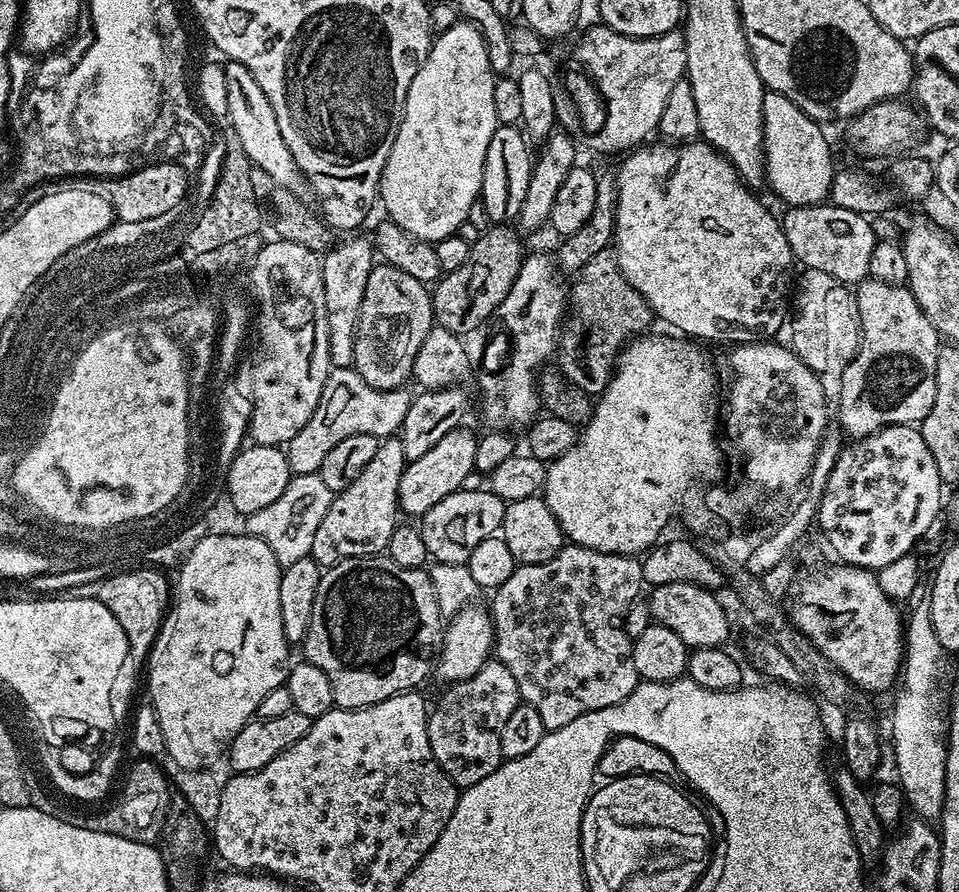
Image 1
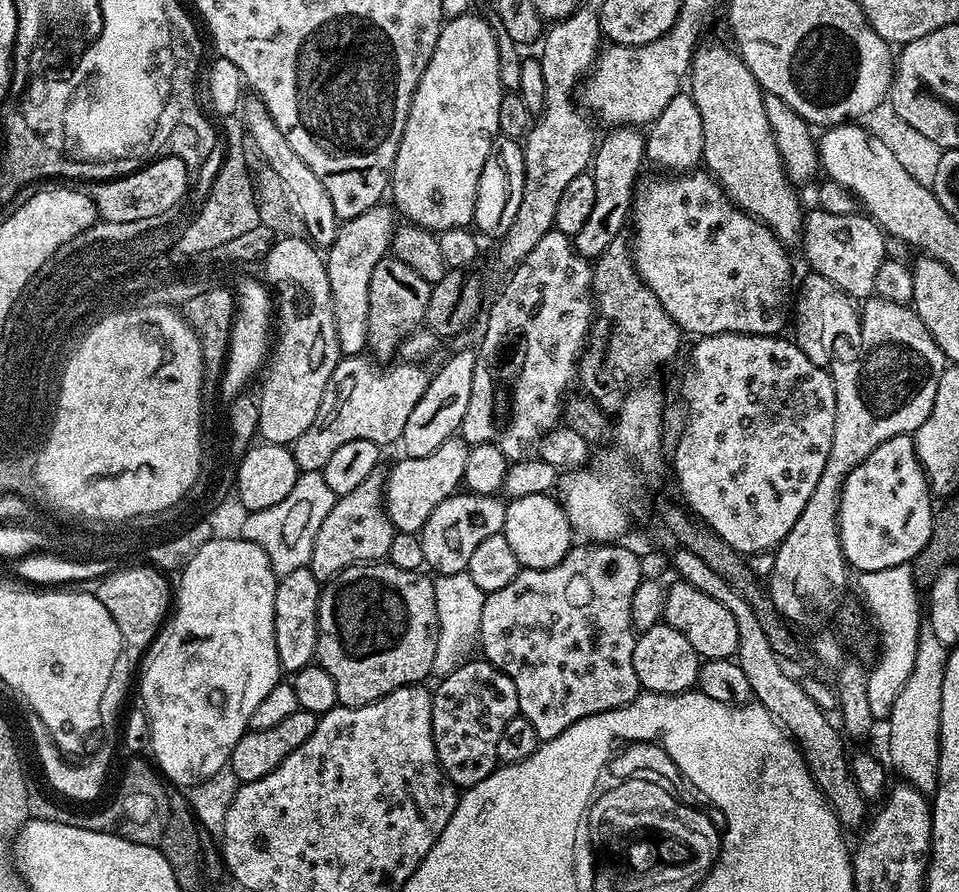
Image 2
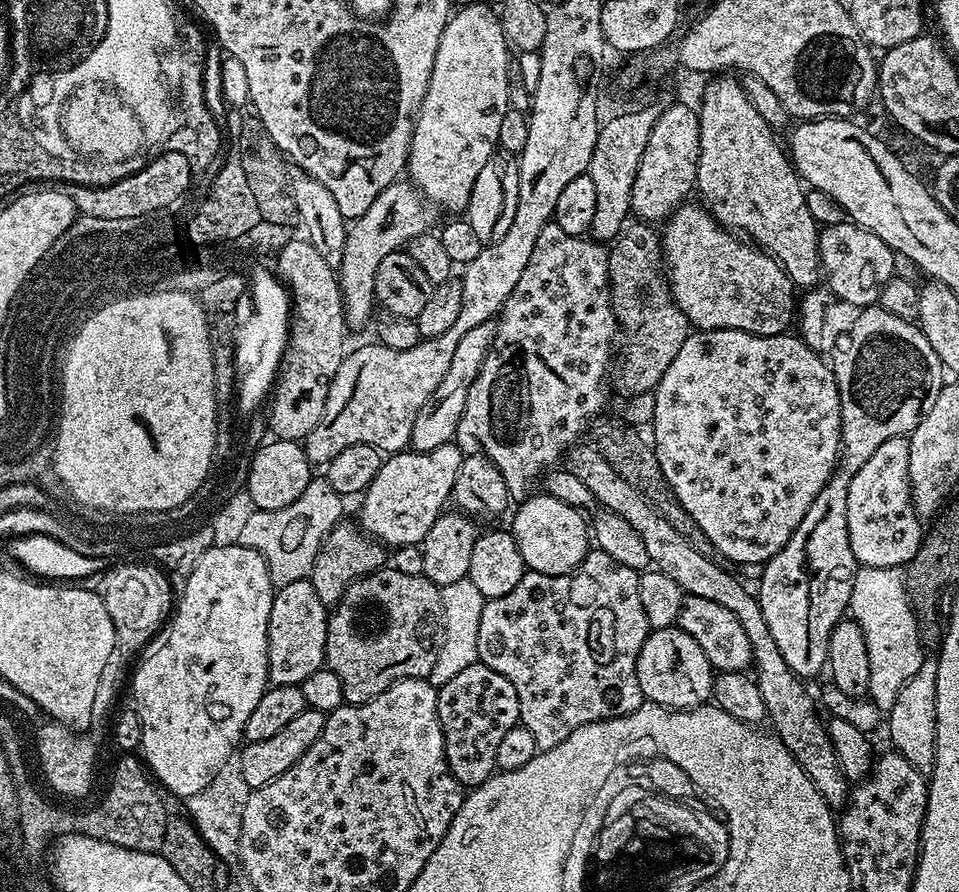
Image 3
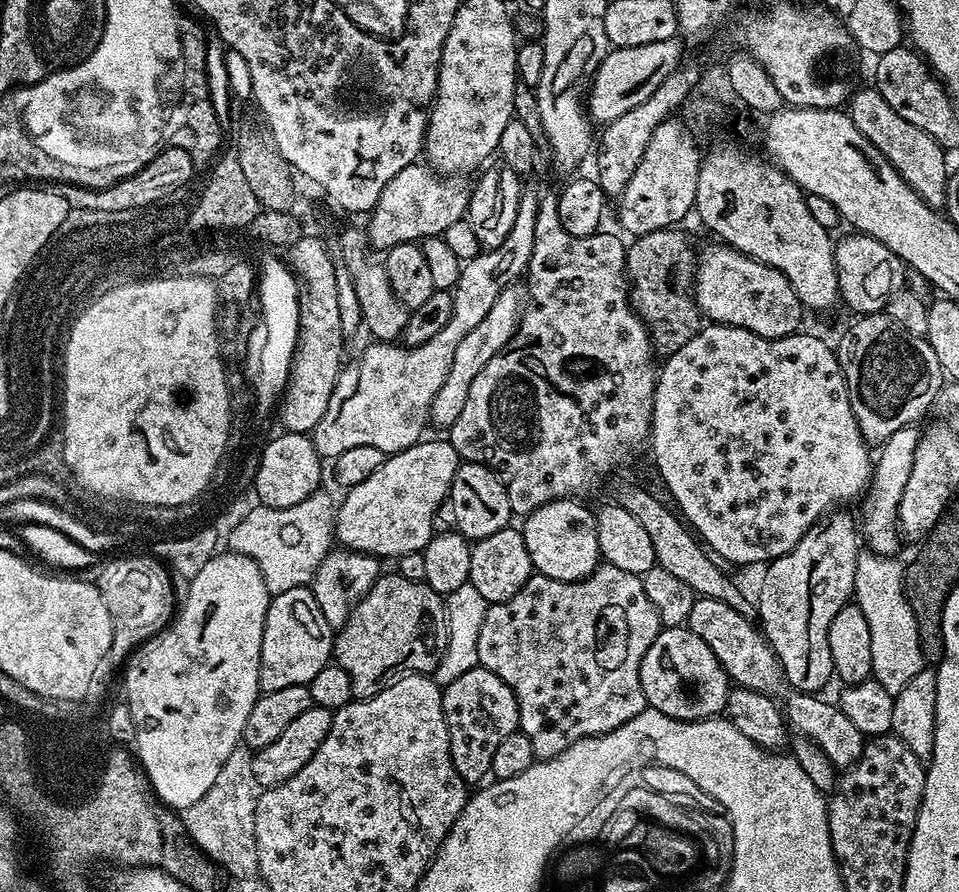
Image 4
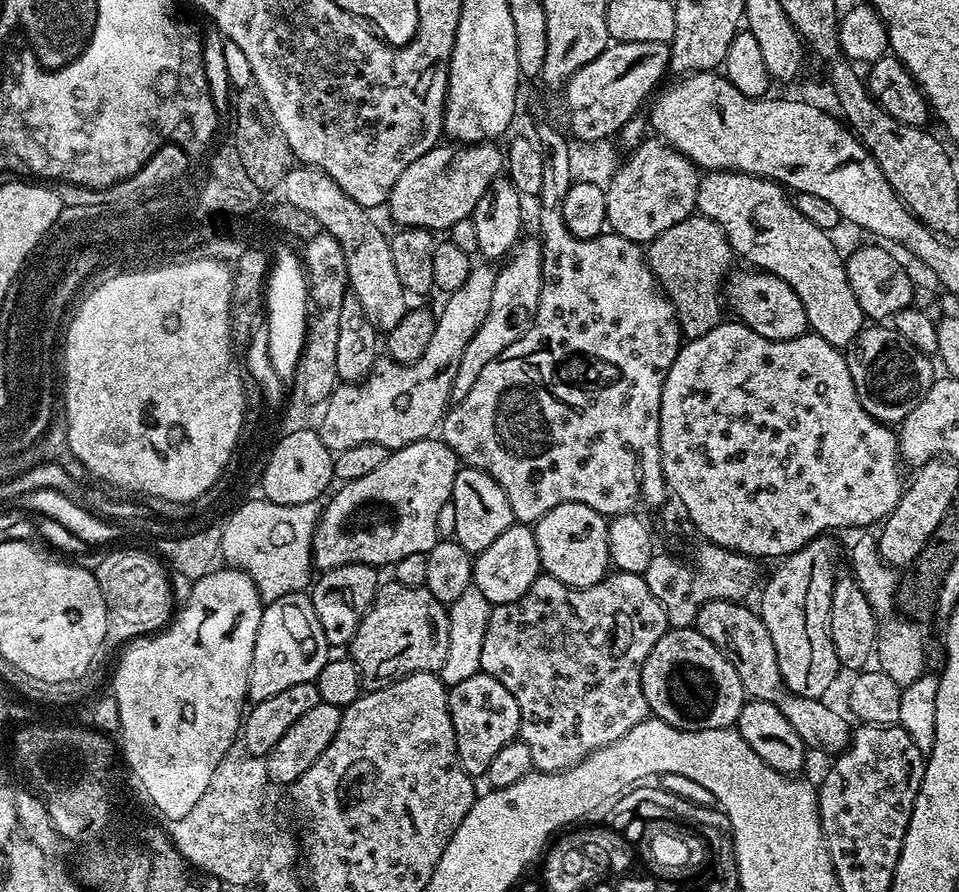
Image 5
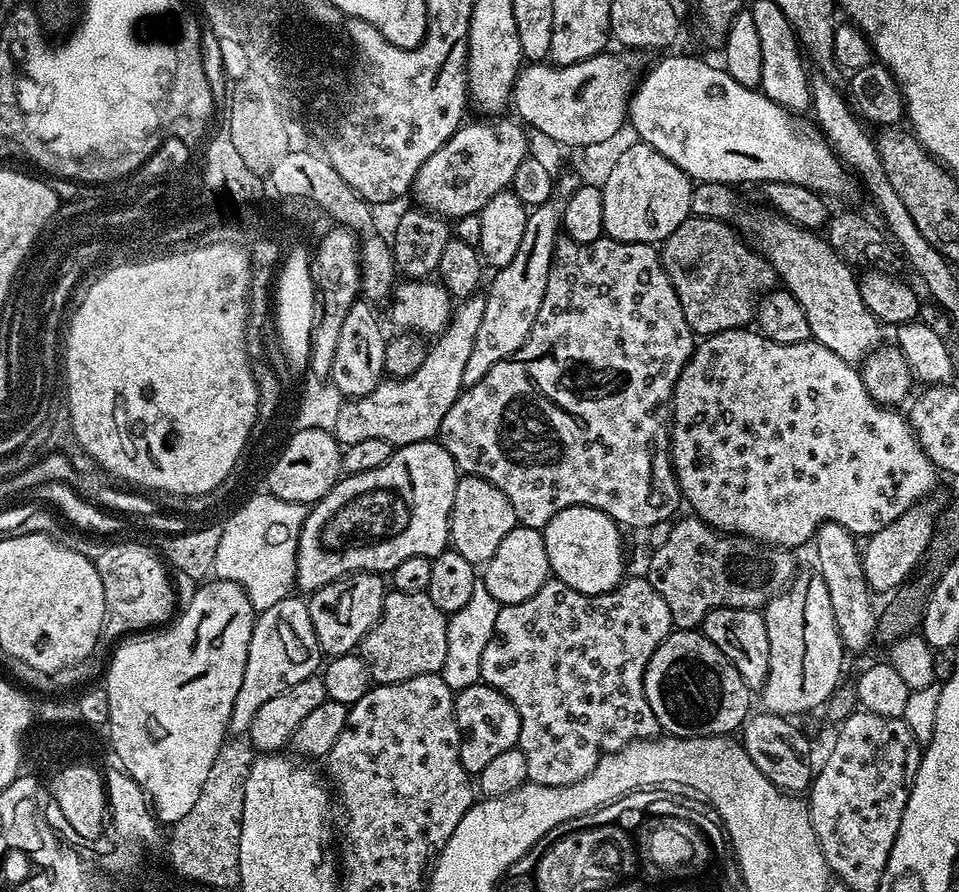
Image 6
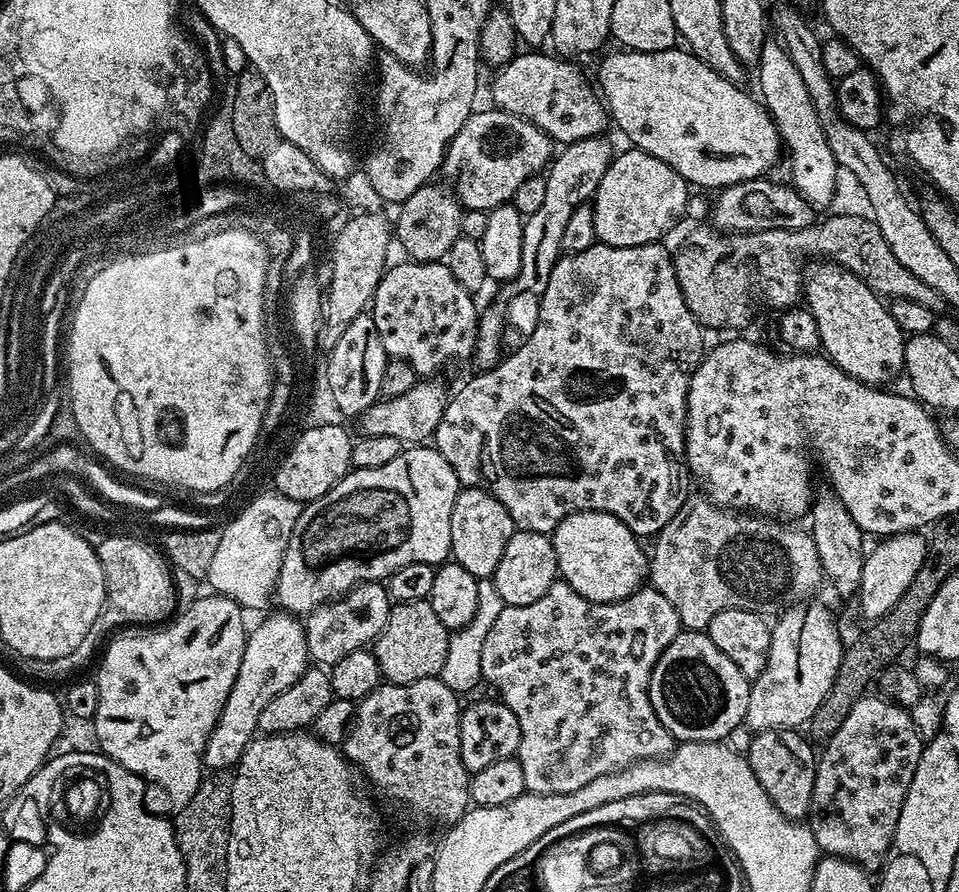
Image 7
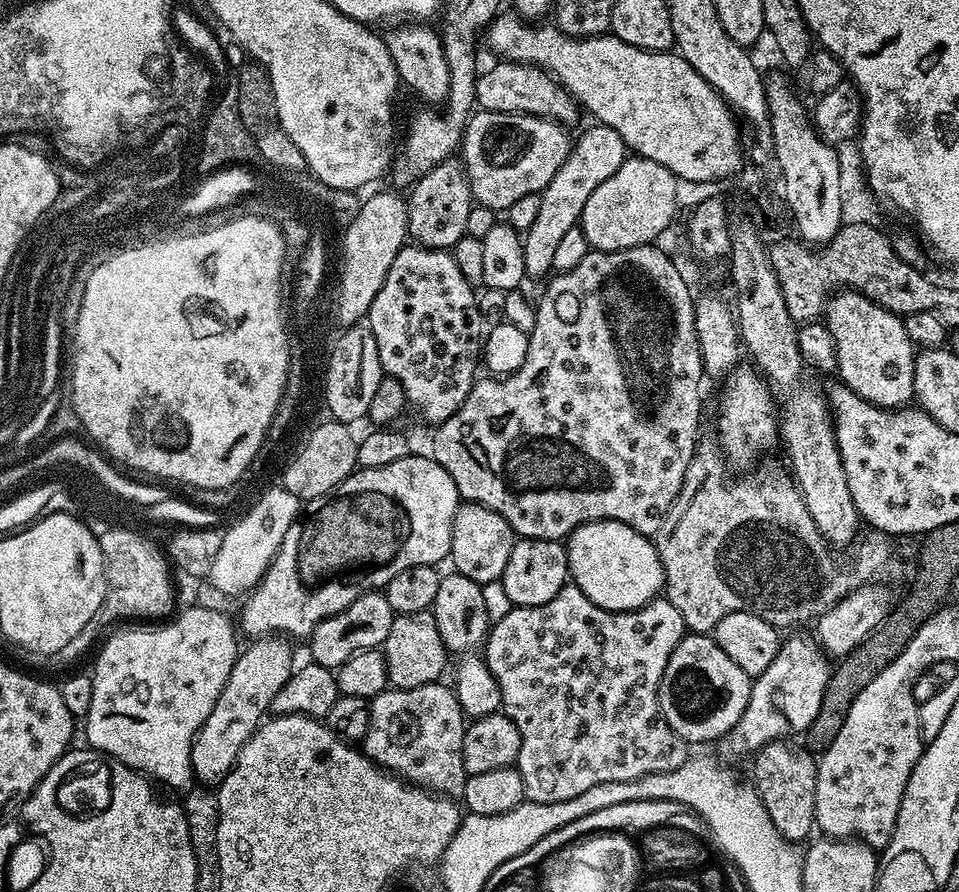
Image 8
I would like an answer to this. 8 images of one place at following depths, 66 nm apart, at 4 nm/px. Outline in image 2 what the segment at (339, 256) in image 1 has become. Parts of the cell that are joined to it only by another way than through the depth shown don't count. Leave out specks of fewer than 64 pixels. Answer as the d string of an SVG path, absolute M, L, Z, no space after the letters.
M377 206L343 221L326 252L330 294L334 310L334 324L338 330L338 346L344 356L359 356L368 347L368 319L370 318L370 277L374 266L389 255L392 235L398 227L398 216L391 207Z

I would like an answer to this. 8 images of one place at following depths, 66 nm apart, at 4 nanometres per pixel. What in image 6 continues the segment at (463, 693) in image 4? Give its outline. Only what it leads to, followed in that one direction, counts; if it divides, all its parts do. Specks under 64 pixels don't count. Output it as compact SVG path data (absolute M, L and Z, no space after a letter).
M483 682L459 689L454 696L456 721L460 731L460 761L470 774L479 774L498 754L520 742L518 710L498 690Z

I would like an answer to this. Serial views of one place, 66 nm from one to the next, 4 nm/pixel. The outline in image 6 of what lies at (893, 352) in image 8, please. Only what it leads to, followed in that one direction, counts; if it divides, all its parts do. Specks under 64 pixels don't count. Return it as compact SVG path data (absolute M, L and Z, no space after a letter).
M740 212L736 216L736 220L734 219L735 227L755 245L764 259L772 263L772 269L776 271L783 287L794 298L798 298L798 306L802 306L802 310L806 310L806 322L812 331L811 339L826 346L826 350L834 350L834 354L838 354L838 358L849 362L860 362L871 356L881 347L882 325L870 312L866 302L862 302L857 273L852 273L855 272L853 265L849 264L840 253L835 252L823 235L792 224L784 216L778 216L772 212L765 213Z

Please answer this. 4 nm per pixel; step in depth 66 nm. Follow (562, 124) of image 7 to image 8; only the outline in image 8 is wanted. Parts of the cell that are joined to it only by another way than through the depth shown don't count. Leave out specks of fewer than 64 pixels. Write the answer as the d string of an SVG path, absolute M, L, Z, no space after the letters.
M496 62L493 68L488 68L485 72L483 69L476 77L476 103L485 112L521 112L524 116L545 116L547 120L554 120L565 126L571 126L582 116L575 98L544 69L536 68L532 64Z

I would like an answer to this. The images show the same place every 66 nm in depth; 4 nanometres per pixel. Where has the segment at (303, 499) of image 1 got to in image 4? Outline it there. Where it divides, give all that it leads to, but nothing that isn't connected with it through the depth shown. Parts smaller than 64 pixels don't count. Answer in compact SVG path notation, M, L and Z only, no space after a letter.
M324 490L311 492L305 500L298 502L298 506L286 506L285 508L261 506L251 511L235 527L230 541L231 551L242 554L246 558L254 558L254 562L258 562L258 570L262 570L262 578L266 582L269 593L275 594L311 585L322 558L326 558L326 554L333 547L337 507L337 501L335 499L332 501Z

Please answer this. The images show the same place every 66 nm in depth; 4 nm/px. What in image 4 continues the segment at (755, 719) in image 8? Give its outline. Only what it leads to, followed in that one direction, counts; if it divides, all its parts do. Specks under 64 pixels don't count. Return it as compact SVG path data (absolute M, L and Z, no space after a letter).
M832 510L812 524L792 549L763 569L758 624L784 669L785 680L798 692L819 693L819 688L833 679L828 627L841 606L853 599L856 540L858 544L853 513Z

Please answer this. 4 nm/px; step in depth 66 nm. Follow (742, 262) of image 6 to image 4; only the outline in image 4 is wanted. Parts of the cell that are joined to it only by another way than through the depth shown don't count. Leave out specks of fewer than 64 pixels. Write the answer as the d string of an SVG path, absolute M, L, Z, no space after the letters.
M673 226L635 237L624 254L632 307L648 325L655 347L665 348L668 354L686 346L702 327L702 313L694 295L698 252L695 247L692 249L687 234L680 230Z

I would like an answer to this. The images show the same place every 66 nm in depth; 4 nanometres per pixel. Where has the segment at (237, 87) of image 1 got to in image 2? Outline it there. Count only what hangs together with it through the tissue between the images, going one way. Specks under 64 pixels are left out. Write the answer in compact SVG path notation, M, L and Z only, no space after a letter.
M259 98L251 99L245 99L242 104L242 119L251 143L252 140L256 143L261 158L268 163L266 165L267 171L278 175L282 178L283 184L287 185L288 191L292 194L292 198L295 199L298 209L302 213L307 237L317 247L331 247L339 223L326 186L322 186L322 182L314 174L314 170L310 170L310 166L306 166L306 162L302 162L302 158L298 158L298 154L294 154L294 150L290 150L290 142L286 142L286 138L282 138L282 130L278 130L274 118L270 118L264 103Z

